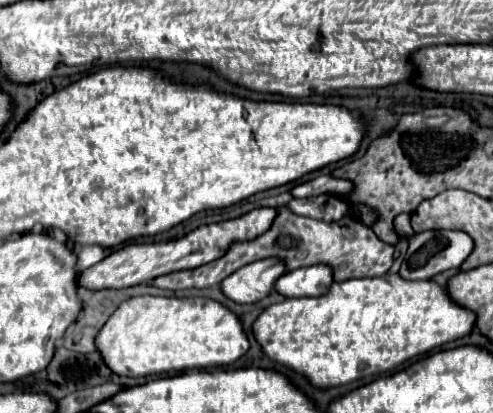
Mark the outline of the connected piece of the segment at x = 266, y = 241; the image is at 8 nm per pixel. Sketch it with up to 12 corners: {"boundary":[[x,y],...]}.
{"boundary":[[278,209],[270,229],[216,261],[152,279],[206,289],[278,257],[286,269],[328,265],[334,281],[382,277],[394,247],[370,227]]}

